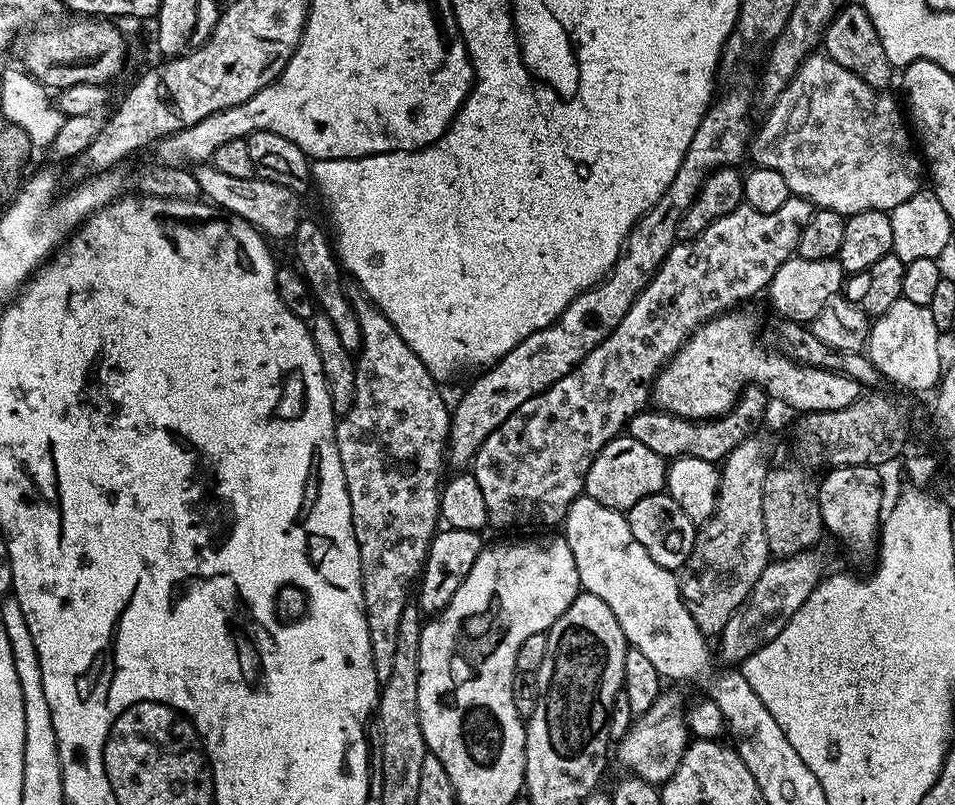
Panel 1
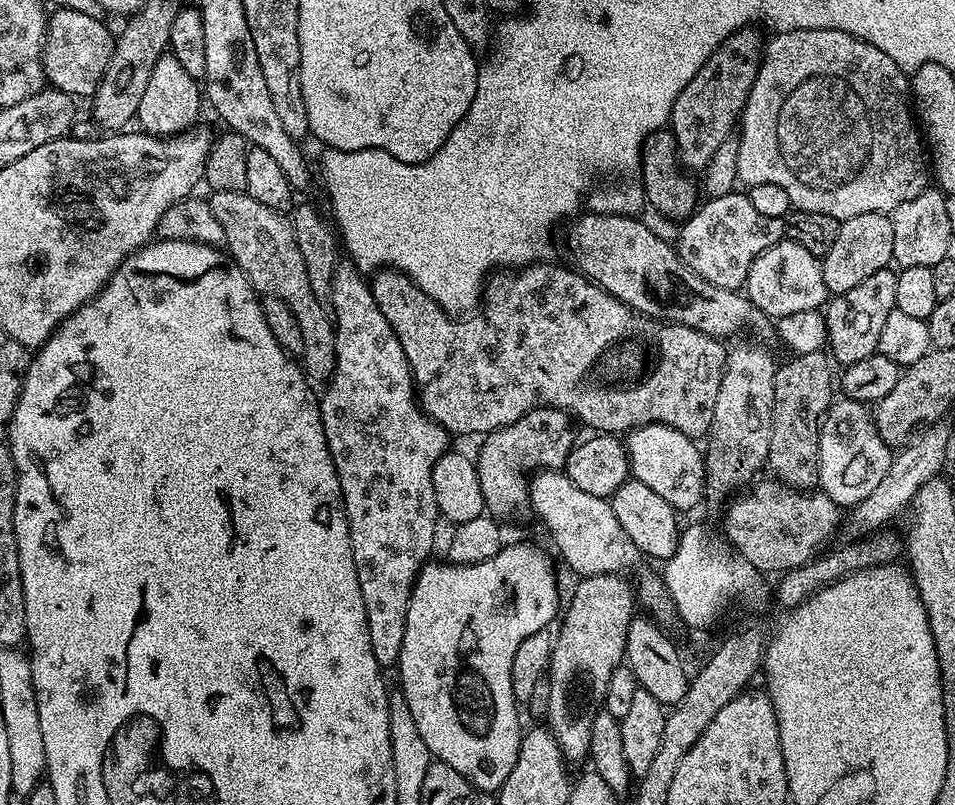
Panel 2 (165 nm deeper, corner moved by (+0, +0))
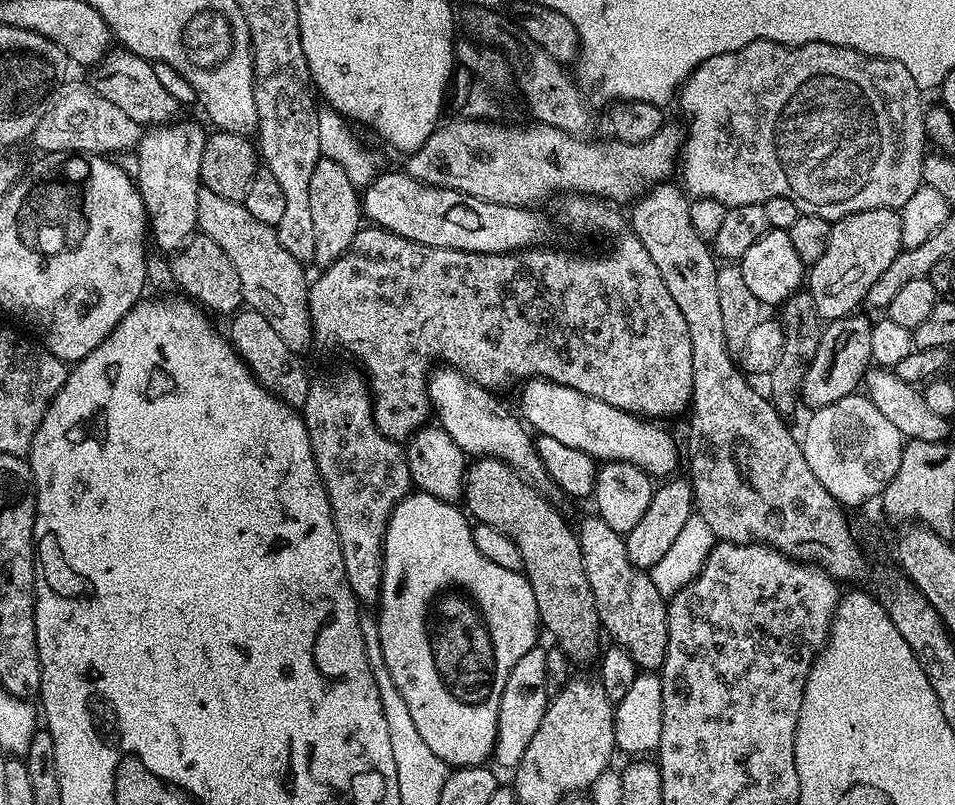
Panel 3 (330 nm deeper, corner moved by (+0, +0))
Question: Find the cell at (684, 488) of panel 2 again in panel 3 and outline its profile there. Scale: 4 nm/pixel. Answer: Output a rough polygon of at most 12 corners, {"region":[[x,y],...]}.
{"region":[[532,378],[519,415],[597,462],[668,478],[682,460],[659,423]]}

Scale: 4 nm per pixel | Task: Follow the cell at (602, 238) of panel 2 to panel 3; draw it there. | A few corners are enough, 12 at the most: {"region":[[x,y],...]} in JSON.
{"region":[[404,170],[361,193],[373,225],[420,245],[543,245],[539,211],[430,187]]}

